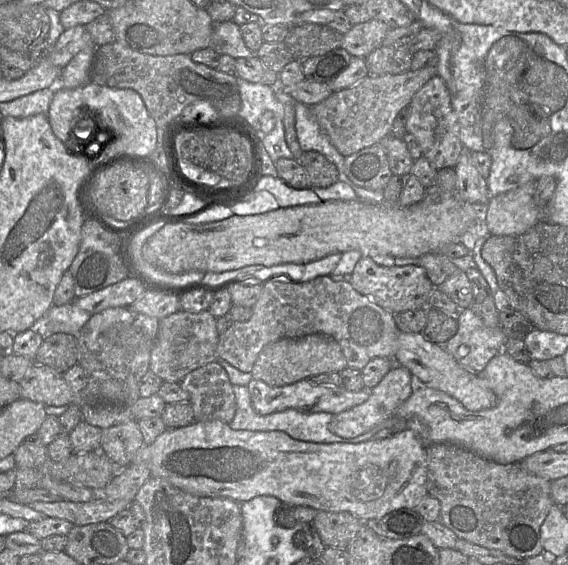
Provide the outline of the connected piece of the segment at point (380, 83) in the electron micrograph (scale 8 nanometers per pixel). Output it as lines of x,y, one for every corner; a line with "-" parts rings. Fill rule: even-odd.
430,66
400,74
367,76
355,85
333,92
325,100
309,106
310,112
332,145
347,157
388,136
397,114
409,107
415,93
435,75
436,67

